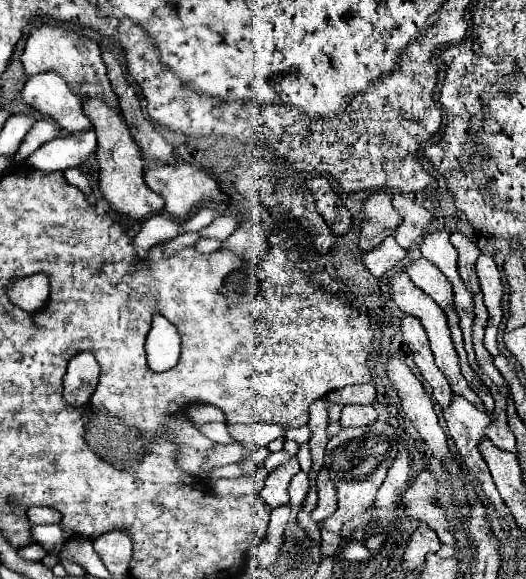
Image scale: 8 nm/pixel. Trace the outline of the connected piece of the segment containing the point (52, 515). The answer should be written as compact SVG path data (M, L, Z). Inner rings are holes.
M31 507L27 509L27 517L31 523L59 523L61 514L49 507Z

